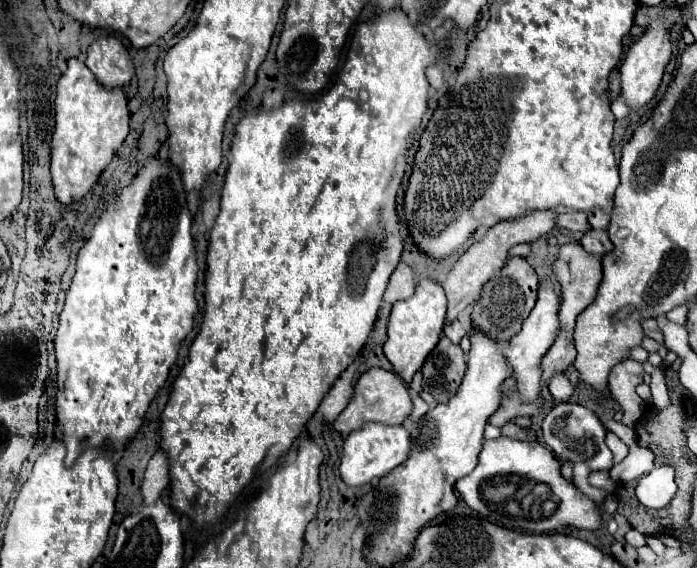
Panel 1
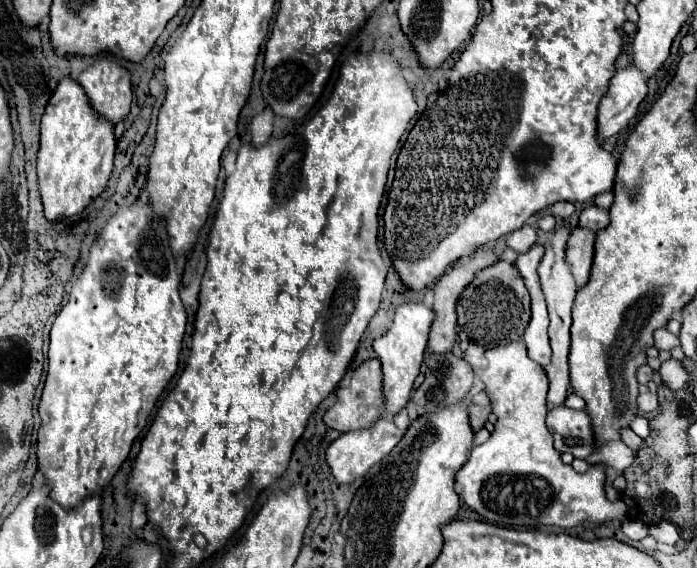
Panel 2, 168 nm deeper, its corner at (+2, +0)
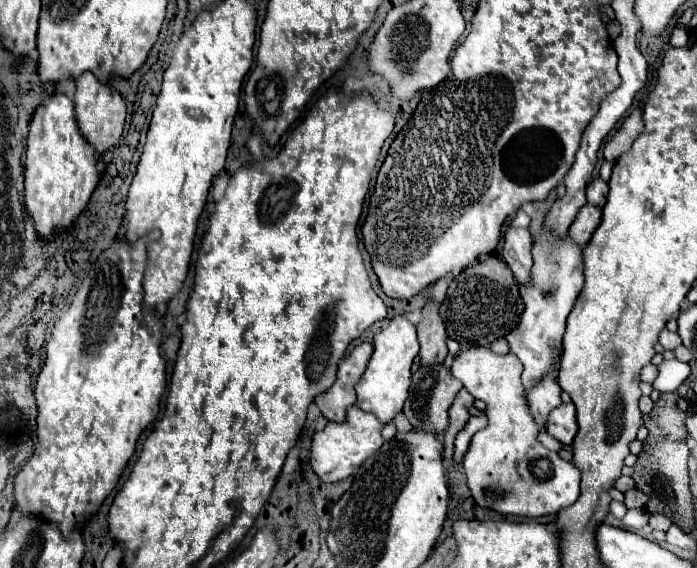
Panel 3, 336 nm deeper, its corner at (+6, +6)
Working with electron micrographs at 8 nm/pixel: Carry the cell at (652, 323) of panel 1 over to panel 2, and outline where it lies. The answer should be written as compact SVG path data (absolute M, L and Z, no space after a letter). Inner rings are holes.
M667 328L655 330L655 348L659 348L659 350L671 350L675 346L679 346L679 338L675 334L667 332Z

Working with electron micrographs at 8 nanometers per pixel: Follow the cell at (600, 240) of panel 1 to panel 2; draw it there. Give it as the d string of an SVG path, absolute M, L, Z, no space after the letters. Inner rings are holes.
M595 204L587 206L579 216L579 226L585 226L585 228L589 228L593 232L603 230L607 224L609 224L609 212L605 208L595 206Z

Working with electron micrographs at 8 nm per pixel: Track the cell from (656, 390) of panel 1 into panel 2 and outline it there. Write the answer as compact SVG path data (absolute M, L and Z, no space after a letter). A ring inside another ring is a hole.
M653 392L641 394L637 402L639 402L639 410L641 410L641 412L653 412L653 410L659 406L659 402L657 402L657 396L655 396Z

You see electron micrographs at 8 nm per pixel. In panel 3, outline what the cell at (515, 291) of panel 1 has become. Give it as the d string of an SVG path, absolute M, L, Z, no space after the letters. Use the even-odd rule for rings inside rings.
M489 256L475 266L467 266L451 284L441 304L441 316L447 326L449 338L469 346L489 346L505 338L519 326L525 310L519 294L519 284L509 266L499 256Z

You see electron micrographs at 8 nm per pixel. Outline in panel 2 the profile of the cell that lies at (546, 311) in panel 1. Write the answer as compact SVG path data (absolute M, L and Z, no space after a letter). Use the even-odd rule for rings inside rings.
M523 340L491 348L485 352L485 358L487 366L473 368L473 372L485 384L497 422L491 438L471 450L469 460L455 476L461 500L487 522L509 528L573 528L583 522L603 524L609 520L627 520L625 502L609 502L605 496L605 468L601 464L589 466L587 472L579 474L561 462L559 452L553 448L551 432L545 426L547 376L527 356Z

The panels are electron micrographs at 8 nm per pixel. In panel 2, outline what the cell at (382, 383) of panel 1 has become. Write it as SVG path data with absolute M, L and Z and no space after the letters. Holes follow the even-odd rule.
M377 358L365 360L351 376L351 382L347 386L341 386L337 390L337 402L325 412L323 420L329 428L339 432L349 430L361 430L371 428L375 420L381 418L383 412L383 376L381 376L381 362Z

